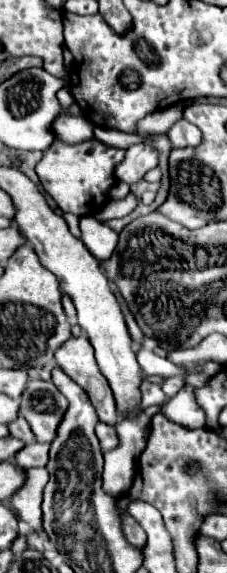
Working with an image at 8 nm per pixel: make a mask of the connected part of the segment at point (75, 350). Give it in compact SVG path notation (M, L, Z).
M86 336L70 338L56 350L56 364L76 382L80 384L98 414L98 420L110 426L118 424L118 410L114 396L110 392L110 386L106 384L106 378L100 374L98 364L94 360L92 344Z

